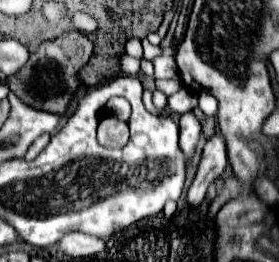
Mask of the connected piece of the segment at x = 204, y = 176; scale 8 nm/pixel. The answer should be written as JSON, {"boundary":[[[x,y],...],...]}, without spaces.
{"boundary":[[[215,134],[211,140],[207,140],[207,144],[203,148],[203,154],[201,154],[201,160],[199,160],[199,166],[197,166],[197,174],[195,174],[191,188],[187,192],[187,204],[191,208],[201,204],[209,184],[217,176],[223,174],[225,166],[227,166],[227,148],[225,148],[223,136]]]}

